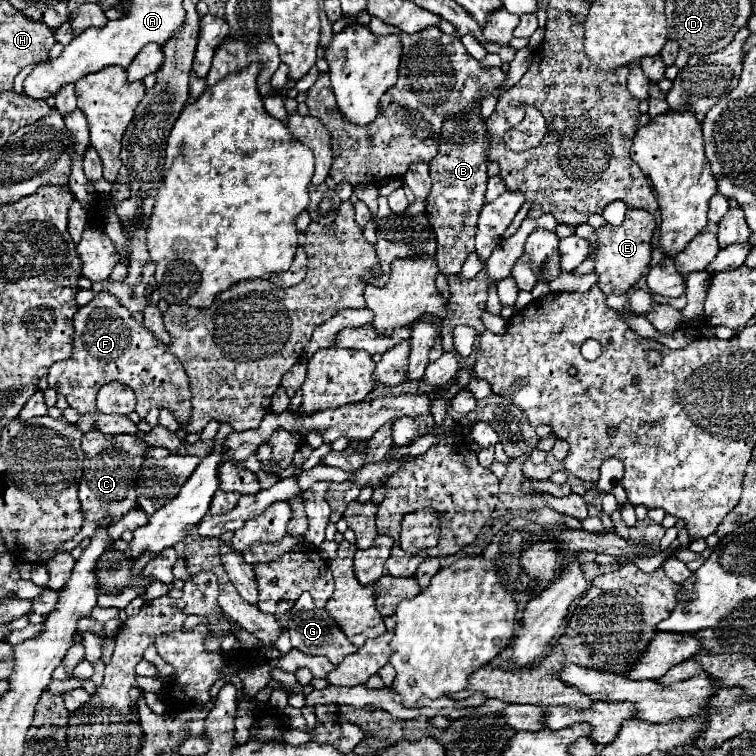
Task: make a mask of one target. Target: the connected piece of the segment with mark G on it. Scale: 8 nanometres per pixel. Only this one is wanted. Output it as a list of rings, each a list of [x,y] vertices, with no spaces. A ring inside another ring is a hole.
[[[303,592],[299,596],[299,600],[295,602],[295,606],[289,610],[287,616],[287,632],[291,634],[291,642],[295,648],[299,648],[305,654],[313,654],[313,656],[325,656],[329,658],[329,662],[333,664],[341,664],[341,660],[353,652],[357,652],[357,648],[347,640],[345,632],[329,618],[325,608],[317,608],[315,602],[311,600],[309,592]]]

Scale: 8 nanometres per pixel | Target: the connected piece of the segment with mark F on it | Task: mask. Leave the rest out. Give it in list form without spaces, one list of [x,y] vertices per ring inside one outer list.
[[[97,292],[89,304],[77,310],[73,324],[73,354],[67,360],[55,362],[47,376],[49,386],[63,394],[71,408],[79,414],[95,410],[95,396],[99,388],[111,380],[119,380],[135,392],[135,412],[141,418],[145,418],[149,408],[169,408],[179,424],[189,420],[191,388],[181,362],[143,324],[139,324],[113,294]]]

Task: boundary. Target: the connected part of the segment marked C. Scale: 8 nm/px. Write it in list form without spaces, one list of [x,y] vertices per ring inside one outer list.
[[[93,428],[83,436],[81,448],[85,452],[85,462],[83,462],[83,476],[79,482],[79,500],[85,520],[89,522],[99,522],[103,518],[121,520],[131,508],[137,506],[137,494],[135,494],[137,474],[151,446],[147,446],[145,440],[141,440],[139,436],[129,434],[111,436]]]

